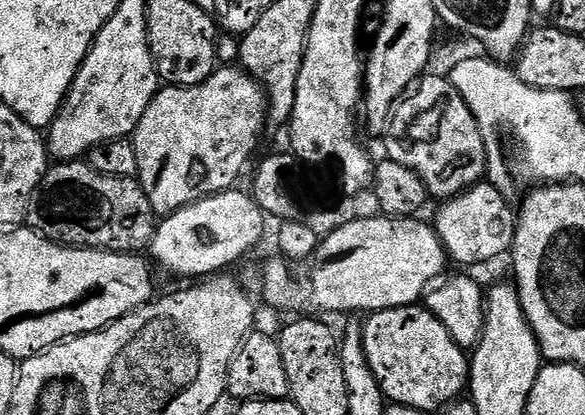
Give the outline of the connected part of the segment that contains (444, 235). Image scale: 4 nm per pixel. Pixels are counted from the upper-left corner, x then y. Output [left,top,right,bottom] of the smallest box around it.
[435,182,517,264]

